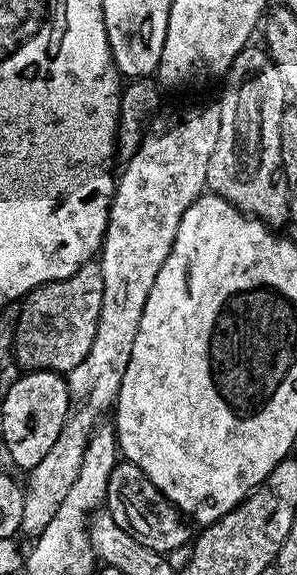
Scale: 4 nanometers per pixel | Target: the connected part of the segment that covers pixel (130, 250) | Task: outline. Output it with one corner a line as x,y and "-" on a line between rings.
220,105
164,110
153,115
142,142
134,155
125,159
123,166
126,167
116,178
100,251
104,304
100,304
96,340
92,340
88,356
65,375
70,407
64,428
60,428
56,444
52,444
40,464
32,467
27,477
30,479
24,482
23,535
41,534
48,520
56,516
56,508
64,504
64,496
68,496
80,472
88,440
105,419
102,417
105,414
107,417
118,401
120,384
132,356
132,344
136,344
140,316
144,316
144,304
148,304
148,292
152,292
152,284
156,284
156,276
160,276
160,268
164,268
164,260
168,260
168,252
172,252
176,228
180,228
184,212
188,212
191,204
207,189
208,160
212,160
220,136

